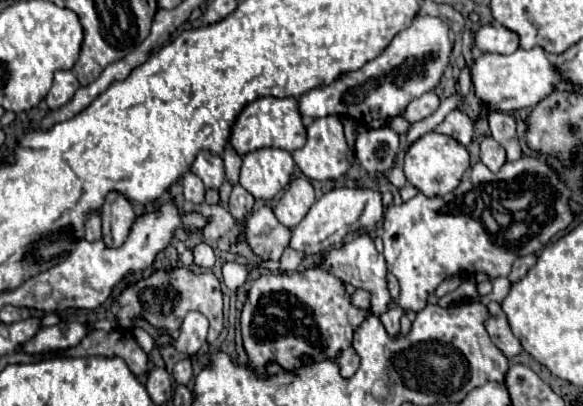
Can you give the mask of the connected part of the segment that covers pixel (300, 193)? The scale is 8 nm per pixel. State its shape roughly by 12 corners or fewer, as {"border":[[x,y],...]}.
{"border":[[295,177],[273,213],[293,229],[307,215],[313,185]]}

